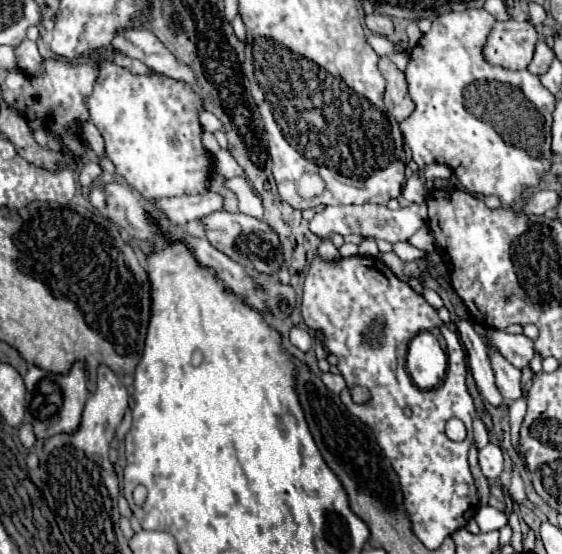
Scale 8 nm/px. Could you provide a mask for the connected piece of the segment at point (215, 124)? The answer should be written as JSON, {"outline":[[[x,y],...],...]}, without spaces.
{"outline":[[[199,110],[199,122],[201,122],[201,126],[203,126],[203,130],[205,132],[215,132],[215,130],[223,130],[223,126],[221,126],[221,122],[213,116],[213,114],[209,114],[207,110]]]}

